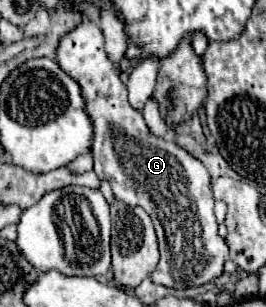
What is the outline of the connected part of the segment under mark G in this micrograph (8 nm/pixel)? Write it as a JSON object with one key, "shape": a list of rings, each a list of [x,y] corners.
{"shape":[[[85,20],[63,36],[57,50],[57,64],[79,82],[87,100],[87,114],[95,126],[91,144],[95,174],[101,180],[109,180],[117,200],[129,206],[141,206],[151,216],[161,252],[161,260],[151,274],[155,284],[175,290],[209,284],[225,272],[223,266],[229,260],[229,246],[217,234],[207,168],[177,144],[149,132],[143,114],[131,108],[127,88],[105,56],[103,42],[99,26]]]}

